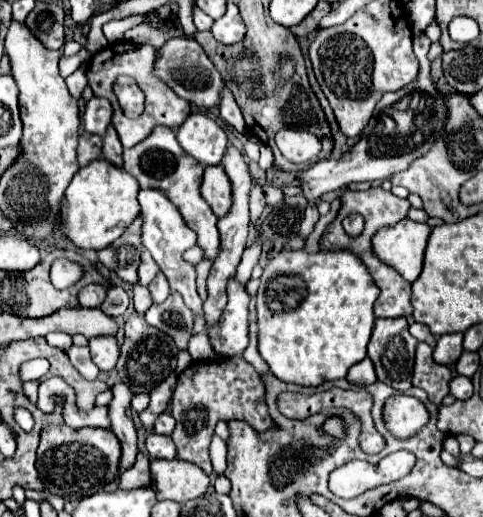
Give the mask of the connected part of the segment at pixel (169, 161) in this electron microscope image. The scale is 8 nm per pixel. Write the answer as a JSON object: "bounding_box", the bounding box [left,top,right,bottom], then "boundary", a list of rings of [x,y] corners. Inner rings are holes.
{"bounding_box":[124,127,220,259],"boundary":[[[158,127],[152,131],[144,143],[138,143],[132,149],[124,149],[124,165],[130,175],[134,175],[142,189],[158,189],[162,191],[182,213],[186,225],[198,235],[198,245],[204,249],[204,259],[216,259],[220,253],[220,235],[218,235],[218,217],[212,213],[208,203],[200,195],[200,183],[204,167],[192,159],[176,141],[176,131]]]}

